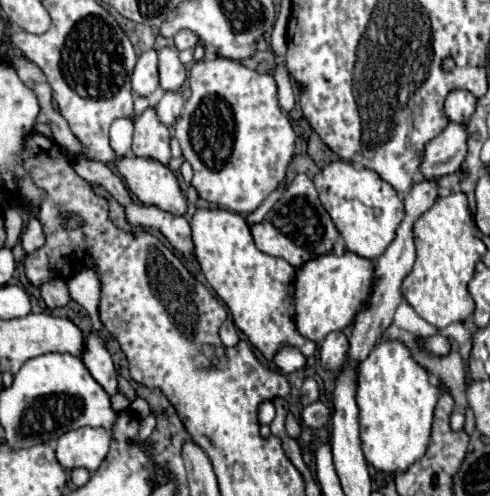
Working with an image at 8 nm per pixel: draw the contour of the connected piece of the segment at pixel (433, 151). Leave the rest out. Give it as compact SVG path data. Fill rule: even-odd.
M450 123L438 137L434 137L428 143L420 167L422 177L426 179L442 177L460 169L466 157L466 139L468 139L468 131L464 131L464 127L466 125L462 123Z

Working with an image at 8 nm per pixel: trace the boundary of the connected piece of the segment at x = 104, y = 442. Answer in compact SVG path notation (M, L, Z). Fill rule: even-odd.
M80 427L64 433L58 439L56 459L64 469L84 467L88 471L96 471L104 457L108 455L110 433L94 427Z

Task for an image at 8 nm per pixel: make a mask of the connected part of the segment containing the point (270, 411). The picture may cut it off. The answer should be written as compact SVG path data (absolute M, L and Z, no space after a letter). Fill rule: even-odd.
M272 401L262 403L262 405L260 405L260 411L258 411L258 419L260 419L260 423L270 425L274 417L276 417L276 407L274 407L274 403L272 403Z

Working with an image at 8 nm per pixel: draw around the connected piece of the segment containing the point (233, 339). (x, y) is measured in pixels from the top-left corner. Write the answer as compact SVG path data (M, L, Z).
M230 319L222 323L222 327L220 327L220 339L222 339L222 343L226 347L232 347L232 345L238 343L238 333L236 333L236 327L234 327L234 323Z

